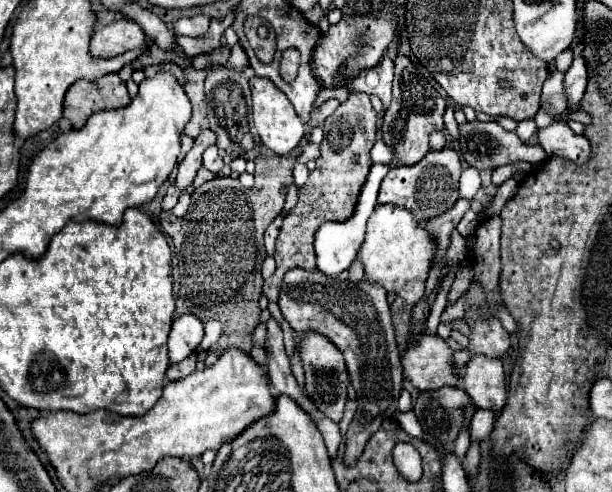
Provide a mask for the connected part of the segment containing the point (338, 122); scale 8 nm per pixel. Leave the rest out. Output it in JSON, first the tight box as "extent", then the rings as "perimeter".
{"extent":[262,91,378,303],"perimeter":[[[354,91],[348,101],[344,101],[326,121],[324,121],[324,139],[320,143],[320,157],[316,161],[316,169],[310,171],[306,185],[298,189],[298,203],[284,217],[284,225],[276,239],[276,273],[264,281],[262,293],[268,301],[276,303],[280,295],[280,285],[286,271],[294,267],[302,267],[306,271],[314,271],[314,235],[320,229],[320,223],[326,221],[344,221],[352,215],[362,181],[370,171],[370,149],[376,141],[378,117],[372,109],[370,97],[366,93]]]}

